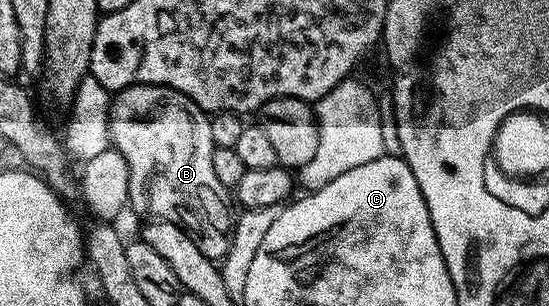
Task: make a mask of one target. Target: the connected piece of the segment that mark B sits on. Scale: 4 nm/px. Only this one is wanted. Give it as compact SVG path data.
M133 84L124 88L122 91L115 93L111 104L109 105L109 121L108 121L108 139L111 147L115 148L118 154L122 154L122 158L126 158L126 166L130 170L130 190L128 191L128 202L131 211L145 212L145 217L155 218L157 220L169 220L174 222L180 228L192 233L196 237L196 245L198 250L202 250L202 254L206 254L206 258L220 262L223 261L224 255L230 250L232 245L232 229L234 227L234 212L228 209L228 204L224 201L225 189L222 182L218 182L217 176L214 174L214 158L212 157L212 149L214 147L210 138L210 122L209 115L188 96L182 95L181 92L174 91L173 88L162 87L157 84Z

